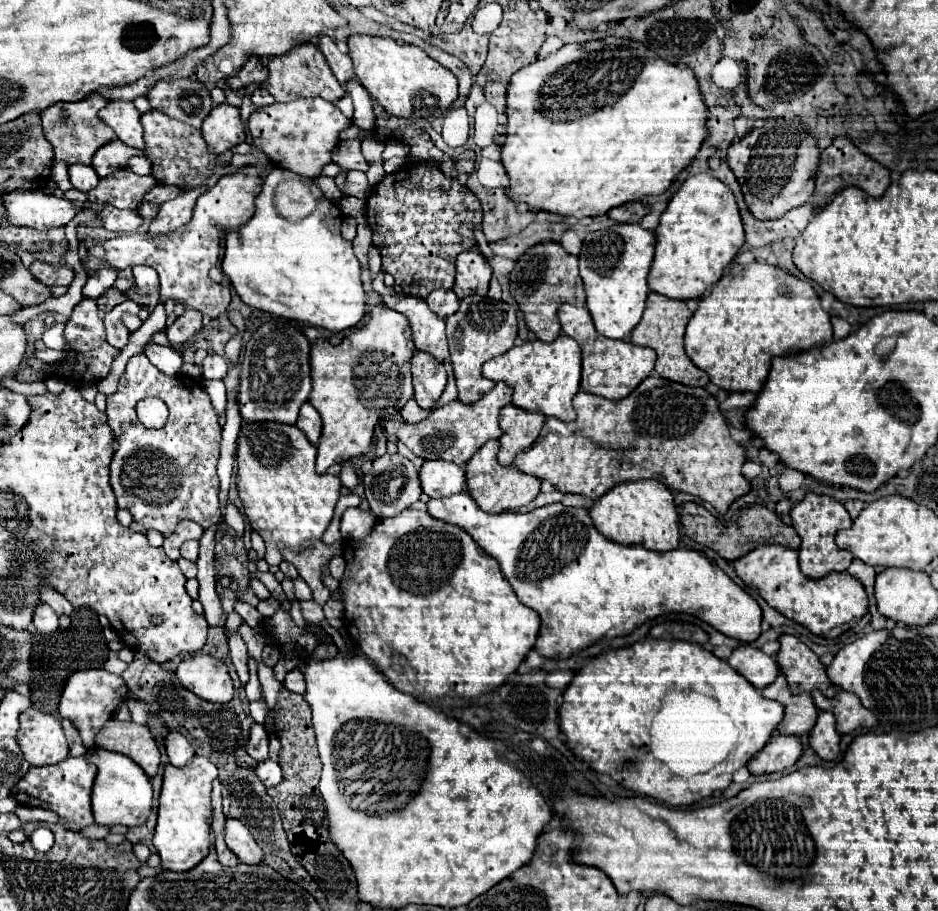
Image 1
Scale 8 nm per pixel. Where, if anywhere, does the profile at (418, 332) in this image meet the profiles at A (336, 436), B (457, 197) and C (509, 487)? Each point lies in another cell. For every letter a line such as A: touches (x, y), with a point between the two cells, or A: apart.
A: touches (407, 321)
B: touches (413, 297)
C: apart

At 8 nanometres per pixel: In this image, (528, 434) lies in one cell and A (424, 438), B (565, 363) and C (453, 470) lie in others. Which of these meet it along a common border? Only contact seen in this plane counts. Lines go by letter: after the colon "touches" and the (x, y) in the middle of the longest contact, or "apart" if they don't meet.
A: touches (498, 421)
B: touches (527, 410)
C: apart

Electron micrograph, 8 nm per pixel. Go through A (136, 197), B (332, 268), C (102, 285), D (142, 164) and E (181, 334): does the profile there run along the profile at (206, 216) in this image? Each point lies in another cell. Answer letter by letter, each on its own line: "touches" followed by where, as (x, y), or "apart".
A: apart
B: touches (244, 223)
C: touches (112, 267)
D: apart
E: touches (195, 310)

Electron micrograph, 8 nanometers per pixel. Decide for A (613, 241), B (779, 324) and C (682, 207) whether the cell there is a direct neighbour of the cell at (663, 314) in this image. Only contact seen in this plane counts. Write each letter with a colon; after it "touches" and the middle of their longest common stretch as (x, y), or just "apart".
A: touches (641, 316)
B: touches (687, 354)
C: touches (666, 296)

